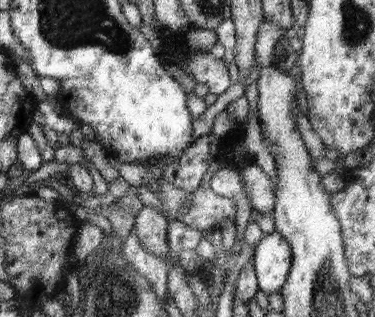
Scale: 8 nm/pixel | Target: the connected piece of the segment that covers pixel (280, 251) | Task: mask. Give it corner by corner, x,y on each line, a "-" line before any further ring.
277,232
267,234
256,243
251,260
258,276
258,288
267,296
278,293
286,285
293,265
293,251

